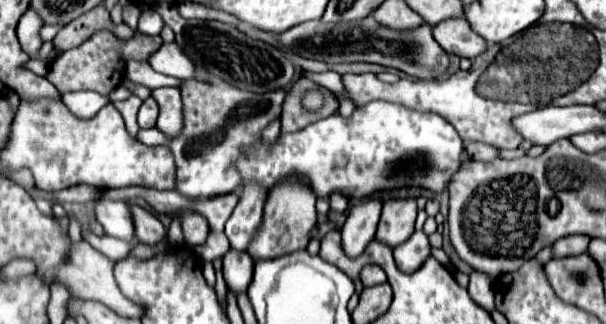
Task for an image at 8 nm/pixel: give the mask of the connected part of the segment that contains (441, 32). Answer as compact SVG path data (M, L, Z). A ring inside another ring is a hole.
M462 17L438 23L434 27L434 39L440 47L444 47L446 53L466 59L476 59L488 49L488 43L478 33L474 33L470 23Z

